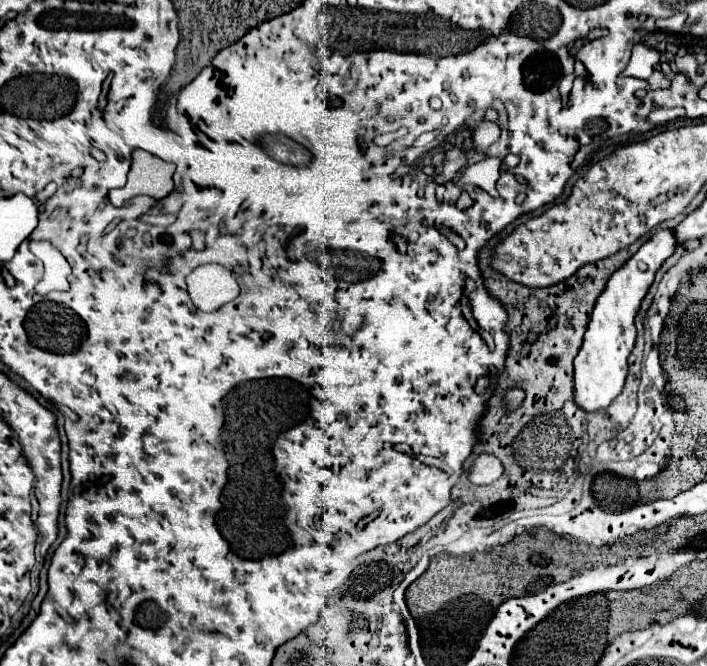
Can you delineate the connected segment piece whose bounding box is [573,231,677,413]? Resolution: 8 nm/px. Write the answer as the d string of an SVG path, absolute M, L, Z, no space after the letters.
M657 231L621 269L611 275L605 291L599 295L573 369L573 395L575 403L583 411L593 413L607 409L623 391L627 377L627 357L633 351L635 343L635 315L649 285L653 283L655 271L675 251L675 247L677 241L673 237L673 231Z

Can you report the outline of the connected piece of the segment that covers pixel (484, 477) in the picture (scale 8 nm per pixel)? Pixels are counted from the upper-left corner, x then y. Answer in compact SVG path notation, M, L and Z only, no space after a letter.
M479 455L469 471L469 481L475 485L489 485L503 473L503 465L493 455Z

